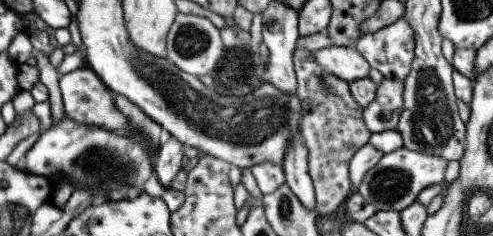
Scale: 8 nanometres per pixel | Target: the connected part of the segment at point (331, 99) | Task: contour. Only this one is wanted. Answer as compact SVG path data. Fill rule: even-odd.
M294 49L295 95L302 108L298 131L308 154L307 168L314 188L314 208L319 216L329 216L336 208L340 208L351 193L348 162L358 148L368 143L372 132L363 122L363 108L350 95L348 83L324 71L322 66L314 62L312 51Z

